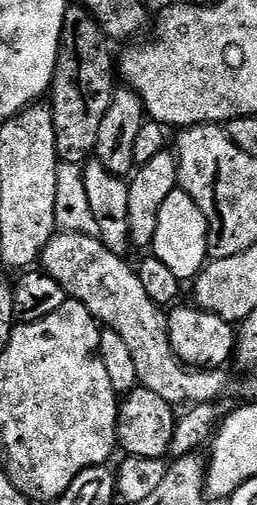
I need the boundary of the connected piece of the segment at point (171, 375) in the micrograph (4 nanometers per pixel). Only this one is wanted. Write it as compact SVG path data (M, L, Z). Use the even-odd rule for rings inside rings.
M57 232L42 248L39 266L65 289L72 301L83 304L102 327L123 336L127 349L131 351L140 386L163 396L163 400L175 408L181 408L184 402L216 403L229 386L226 371L221 368L198 370L180 362L171 348L166 311L147 296L143 284L139 284L136 269L125 261L122 255L111 252L100 238L92 234Z

